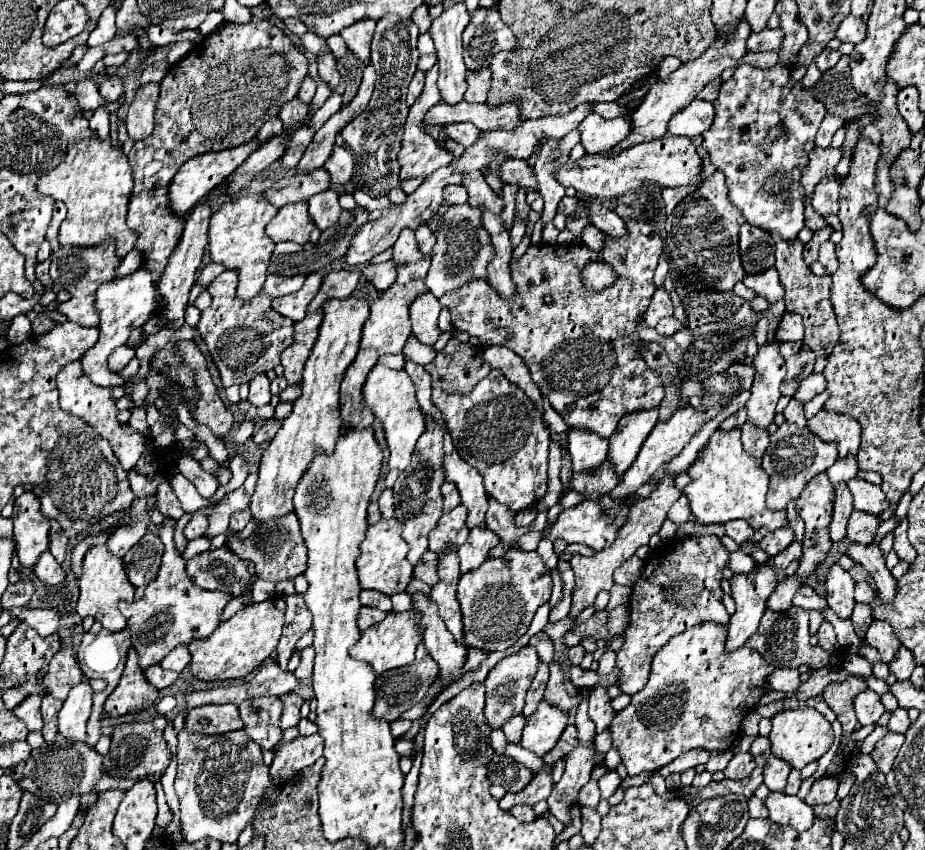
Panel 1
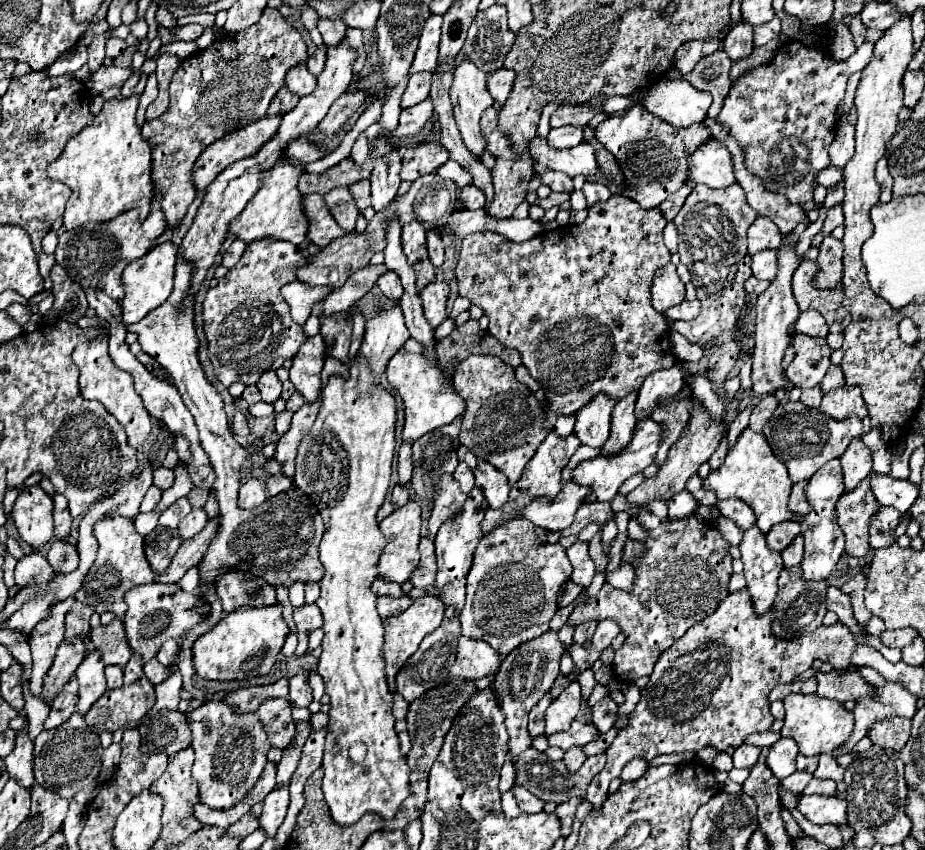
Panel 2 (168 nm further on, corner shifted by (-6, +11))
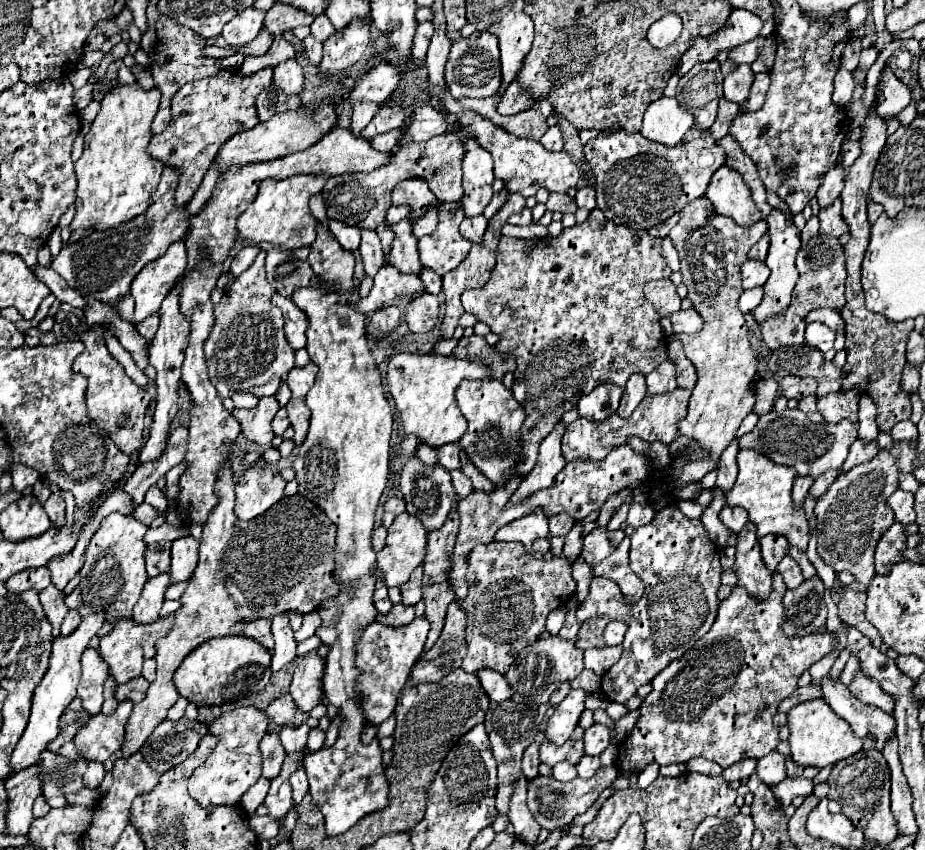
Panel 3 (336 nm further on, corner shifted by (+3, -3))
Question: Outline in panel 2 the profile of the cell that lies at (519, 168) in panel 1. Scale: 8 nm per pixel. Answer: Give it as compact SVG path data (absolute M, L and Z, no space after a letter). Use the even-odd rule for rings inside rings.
M543 172L543 174L539 174L539 178L541 178L541 184L547 184L553 192L571 192L573 190L571 178L561 172Z

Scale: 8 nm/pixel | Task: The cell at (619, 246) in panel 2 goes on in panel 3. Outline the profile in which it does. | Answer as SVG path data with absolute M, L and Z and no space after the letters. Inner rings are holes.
M594 208L588 216L586 222L582 224L576 224L572 228L564 228L560 236L552 238L552 236L546 236L546 238L532 238L532 240L520 240L520 238L508 238L508 236L502 236L500 240L500 246L498 246L498 260L496 260L496 270L492 270L492 278L488 280L488 284L480 290L466 290L462 294L462 306L466 312L474 314L478 320L486 322L492 332L500 334L502 340L496 344L496 350L500 352L508 352L512 350L512 354L516 354L516 360L518 360L518 368L516 368L516 374L514 374L514 386L512 386L512 392L516 396L516 400L522 404L524 412L526 412L526 420L522 424L522 430L520 430L520 442L522 442L522 456L524 460L516 464L516 470L514 474L520 474L520 476L526 476L534 464L536 464L536 456L538 456L538 446L540 442L552 432L552 426L556 426L556 422L560 422L562 414L572 410L576 406L576 402L580 400L582 394L588 394L588 390L592 390L592 386L596 386L596 382L616 382L618 386L624 386L626 380L634 374L634 372L640 372L640 374L648 374L652 372L660 362L664 362L668 358L666 354L666 334L660 326L660 314L658 310L644 298L644 284L650 282L652 278L668 278L672 274L670 266L666 264L664 256L662 256L662 238L652 238L648 234L648 230L632 230L632 228L626 228L626 226L618 226L614 222L608 222L604 218L604 214Z

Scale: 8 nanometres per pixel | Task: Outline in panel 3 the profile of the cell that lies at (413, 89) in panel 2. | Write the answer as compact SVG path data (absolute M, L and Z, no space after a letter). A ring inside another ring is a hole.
M380 106L380 110L372 118L372 122L360 132L360 136L366 140L372 140L376 134L386 134L394 128L400 128L404 122L406 122L406 116L400 106Z

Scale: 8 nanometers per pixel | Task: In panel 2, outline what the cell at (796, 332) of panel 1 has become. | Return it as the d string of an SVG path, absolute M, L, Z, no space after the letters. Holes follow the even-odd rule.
M805 310L799 314L799 320L795 322L795 332L807 334L807 336L827 336L827 324L825 318L817 310Z

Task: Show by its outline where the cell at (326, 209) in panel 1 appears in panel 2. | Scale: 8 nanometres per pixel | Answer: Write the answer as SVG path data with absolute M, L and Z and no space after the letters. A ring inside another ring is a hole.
M333 188L333 192L327 192L323 198L325 198L329 212L337 220L337 224L347 232L353 230L359 212L357 212L357 206L353 204L353 196L347 192L347 188Z

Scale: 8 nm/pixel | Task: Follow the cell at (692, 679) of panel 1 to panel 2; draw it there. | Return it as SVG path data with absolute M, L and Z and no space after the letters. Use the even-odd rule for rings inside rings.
M747 590L733 592L723 600L723 604L719 604L719 608L711 616L689 628L689 632L685 632L679 640L671 644L671 648L667 648L659 656L647 686L641 690L641 700L633 710L633 714L629 716L627 726L619 730L617 738L605 752L607 768L611 770L601 770L587 786L585 800L589 800L593 810L603 806L609 782L621 774L621 768L631 758L639 756L643 760L653 760L655 756L661 754L695 754L703 746L715 746L719 752L725 750L727 746L737 748L749 734L769 730L773 716L769 712L767 696L777 684L787 684L797 674L809 670L815 658L831 662L835 670L847 670L851 666L851 654L857 642L845 624L837 622L833 626L821 626L799 640L781 642L771 634L771 620L773 610L765 612L763 616L755 616Z

